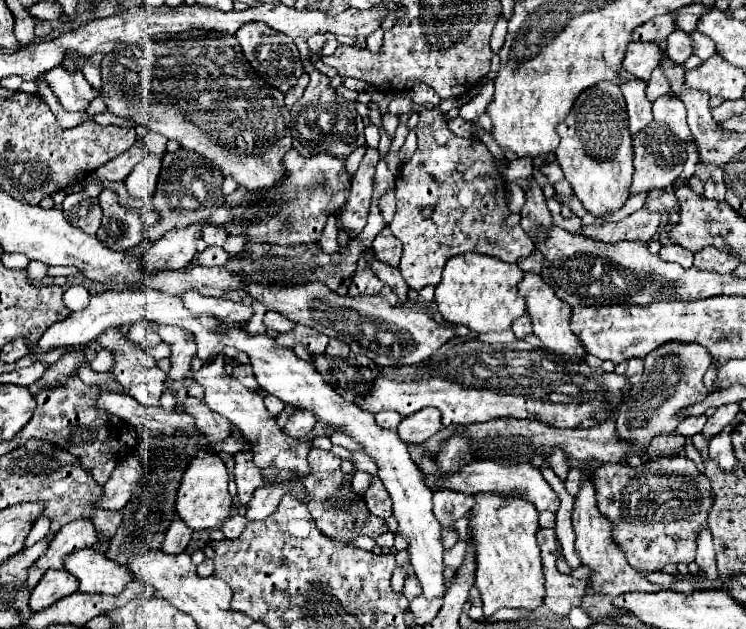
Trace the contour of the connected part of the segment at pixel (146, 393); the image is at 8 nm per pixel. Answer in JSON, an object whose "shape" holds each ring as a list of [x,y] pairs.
{"shape":[[[110,328],[106,332],[102,332],[98,336],[98,342],[102,348],[108,348],[116,354],[116,360],[114,360],[114,376],[116,380],[126,388],[128,394],[132,394],[140,404],[148,406],[148,408],[160,408],[160,396],[162,392],[168,388],[166,386],[166,372],[162,372],[158,366],[156,366],[156,360],[148,354],[148,352],[142,352],[138,348],[134,348],[128,338],[124,338],[118,328]]]}

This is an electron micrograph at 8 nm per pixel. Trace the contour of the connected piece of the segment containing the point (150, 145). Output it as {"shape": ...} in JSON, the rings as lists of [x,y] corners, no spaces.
{"shape":[[[146,132],[144,136],[144,148],[148,154],[160,154],[160,158],[164,158],[166,154],[166,138],[162,134],[154,134],[154,132]]]}

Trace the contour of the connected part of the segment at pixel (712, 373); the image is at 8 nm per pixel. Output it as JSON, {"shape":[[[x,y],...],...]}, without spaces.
{"shape":[[[719,362],[711,364],[708,370],[706,371],[706,373],[704,374],[703,382],[709,393],[716,391],[716,388],[714,386],[714,381],[716,379],[716,374],[719,366],[720,366]]]}

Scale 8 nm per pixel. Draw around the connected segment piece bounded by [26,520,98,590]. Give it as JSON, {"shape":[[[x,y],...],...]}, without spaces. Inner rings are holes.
{"shape":[[[74,520],[66,526],[62,526],[52,542],[48,544],[46,552],[34,562],[34,566],[28,568],[28,580],[26,580],[26,590],[34,590],[34,586],[38,584],[38,580],[42,578],[42,574],[50,568],[64,568],[64,558],[68,554],[72,554],[74,550],[86,548],[96,544],[96,532],[94,532],[94,524],[88,520]]]}

